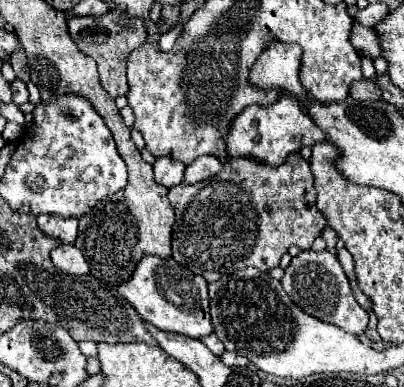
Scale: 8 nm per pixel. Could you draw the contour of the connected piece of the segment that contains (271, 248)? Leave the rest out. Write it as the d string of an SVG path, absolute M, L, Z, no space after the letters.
M298 152L292 156L278 168L268 168L266 164L258 164L248 158L230 160L224 164L224 172L212 178L206 178L198 184L178 184L170 188L168 198L176 212L172 230L172 258L192 272L204 276L206 282L214 282L228 272L248 266L268 272L280 264L280 258L290 246L300 246L302 250L310 248L316 236L320 236L320 232L326 228L326 220L314 204L316 190L308 162Z

